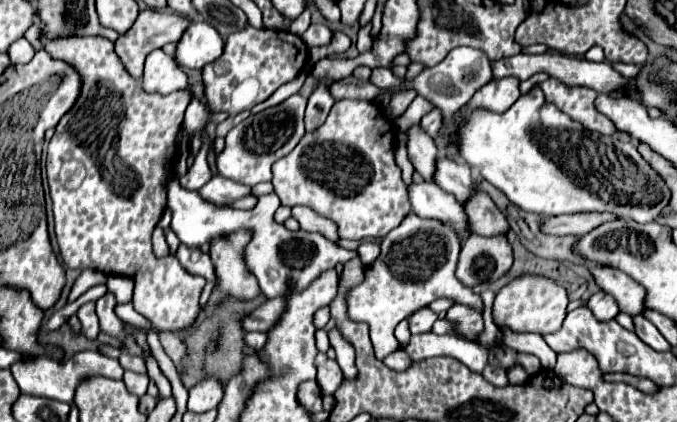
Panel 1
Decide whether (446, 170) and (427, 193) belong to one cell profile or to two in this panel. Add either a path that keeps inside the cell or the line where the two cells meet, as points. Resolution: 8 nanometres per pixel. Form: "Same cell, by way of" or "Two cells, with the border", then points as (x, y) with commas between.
Two cells, with the border (433, 182), (437, 184), (437, 186), (440, 186), (443, 190), (445, 190), (445, 192), (453, 194), (453, 196), (457, 198), (457, 200), (463, 205)

